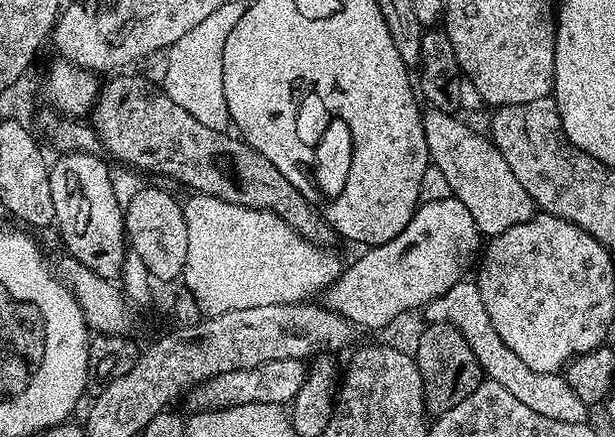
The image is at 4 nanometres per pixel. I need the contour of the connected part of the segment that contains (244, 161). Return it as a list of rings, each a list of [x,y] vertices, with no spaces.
[[[126,74],[115,75],[113,78],[110,78],[115,78],[115,80],[110,80],[107,82],[107,84],[105,81],[105,83],[101,85],[98,98],[94,101],[94,106],[88,113],[88,124],[91,128],[93,128],[95,135],[98,136],[101,151],[105,153],[107,157],[115,156],[120,163],[131,164],[132,167],[139,168],[139,170],[142,172],[155,172],[155,174],[158,176],[167,176],[167,178],[170,180],[179,180],[180,183],[187,184],[188,187],[194,188],[190,190],[193,190],[195,193],[204,196],[215,196],[216,198],[227,200],[233,204],[239,204],[245,208],[259,208],[265,212],[276,214],[280,218],[284,218],[284,222],[288,222],[288,226],[292,226],[292,230],[296,230],[296,234],[300,234],[305,240],[312,242],[313,244],[319,246],[330,246],[334,244],[332,242],[333,240],[336,240],[336,233],[333,227],[331,227],[331,225],[328,223],[327,217],[325,220],[325,218],[322,217],[321,214],[318,213],[317,210],[314,209],[304,197],[302,197],[302,195],[304,195],[303,189],[292,186],[292,182],[288,182],[288,178],[284,178],[284,174],[280,174],[280,170],[276,170],[276,166],[272,166],[272,162],[268,162],[268,158],[264,158],[264,154],[257,152],[254,147],[246,143],[245,140],[239,138],[237,135],[231,134],[231,136],[229,136],[229,131],[204,126],[204,122],[200,122],[195,116],[192,115],[191,112],[184,110],[184,106],[176,106],[176,102],[172,102],[170,95],[159,87],[159,85],[157,88],[152,81],[145,80],[145,78],[142,76],[122,75]]]

